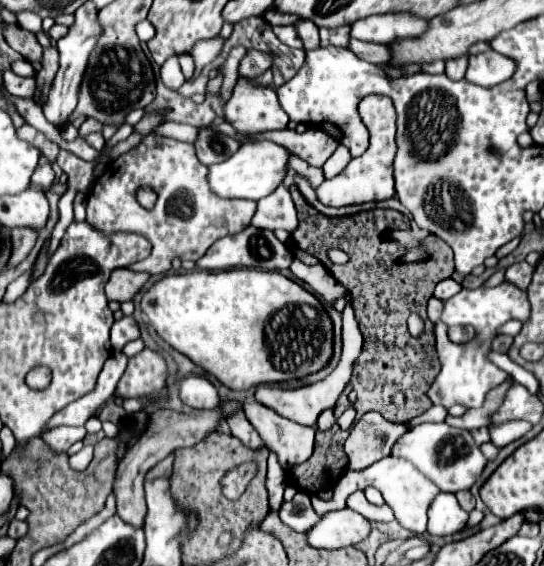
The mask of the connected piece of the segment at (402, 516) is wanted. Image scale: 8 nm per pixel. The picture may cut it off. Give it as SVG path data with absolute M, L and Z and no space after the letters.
M385 457L383 461L377 461L375 465L357 471L357 475L355 473L345 473L335 486L334 494L330 501L321 502L321 499L316 495L311 495L311 503L316 513L323 515L327 512L346 507L347 497L355 491L365 491L367 487L375 487L383 495L385 503L393 509L393 515L395 515L395 519L399 521L401 527L405 527L409 531L415 531L419 535L425 533L425 527L427 527L427 507L431 505L431 501L435 499L439 489L437 489L435 483L431 483L423 473L419 473L405 459Z

